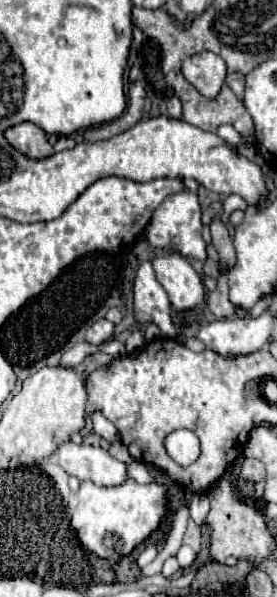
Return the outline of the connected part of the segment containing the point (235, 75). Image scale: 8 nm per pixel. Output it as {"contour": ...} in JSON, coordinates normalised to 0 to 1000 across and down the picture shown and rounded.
{"contour":[[[718,87],[682,94],[653,111],[653,124],[740,164],[776,164],[812,137],[830,147],[866,147],[866,162],[884,147],[884,127],[870,121],[827,121],[812,101],[769,87]]]}

